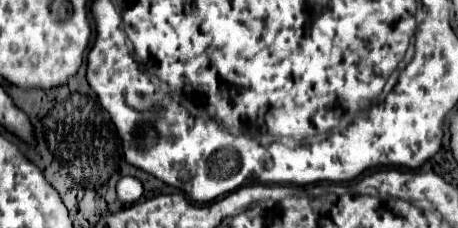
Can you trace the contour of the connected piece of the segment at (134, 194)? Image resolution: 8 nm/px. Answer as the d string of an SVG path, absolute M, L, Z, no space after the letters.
M122 177L116 185L116 191L118 191L118 199L126 205L130 203L136 203L140 197L142 197L142 183L134 177Z

